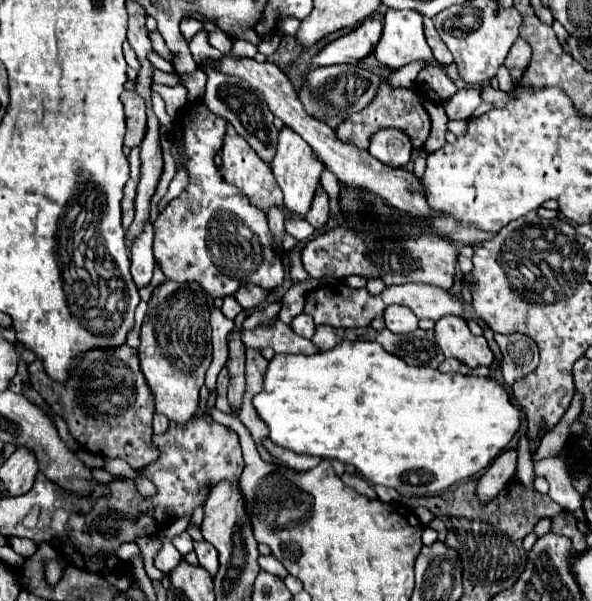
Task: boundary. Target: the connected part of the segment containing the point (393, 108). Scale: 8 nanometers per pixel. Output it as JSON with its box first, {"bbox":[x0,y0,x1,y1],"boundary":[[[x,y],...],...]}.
{"bbox":[336,84,430,150],"boundary":[[[380,84],[378,86],[378,92],[376,92],[376,98],[364,108],[358,112],[358,116],[348,116],[336,130],[336,136],[346,142],[346,144],[354,144],[362,150],[368,148],[368,138],[372,138],[372,134],[376,134],[376,130],[382,130],[382,128],[398,128],[398,130],[404,130],[412,142],[412,148],[420,150],[430,134],[430,116],[428,112],[422,108],[418,96],[408,90],[408,88],[394,88],[390,84]]]}

